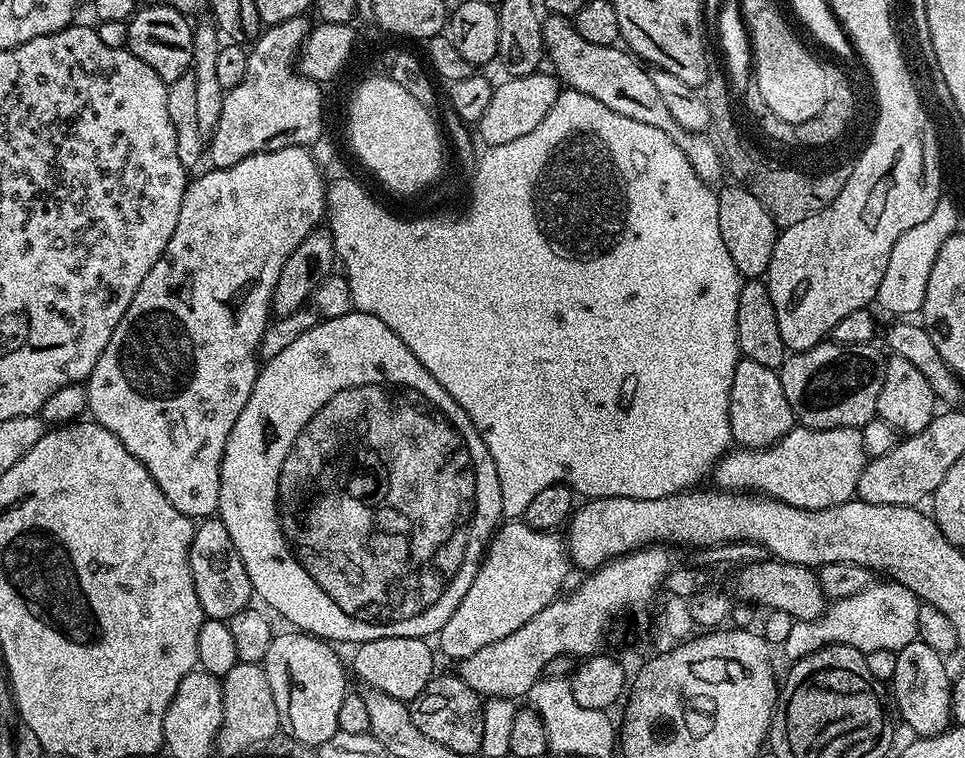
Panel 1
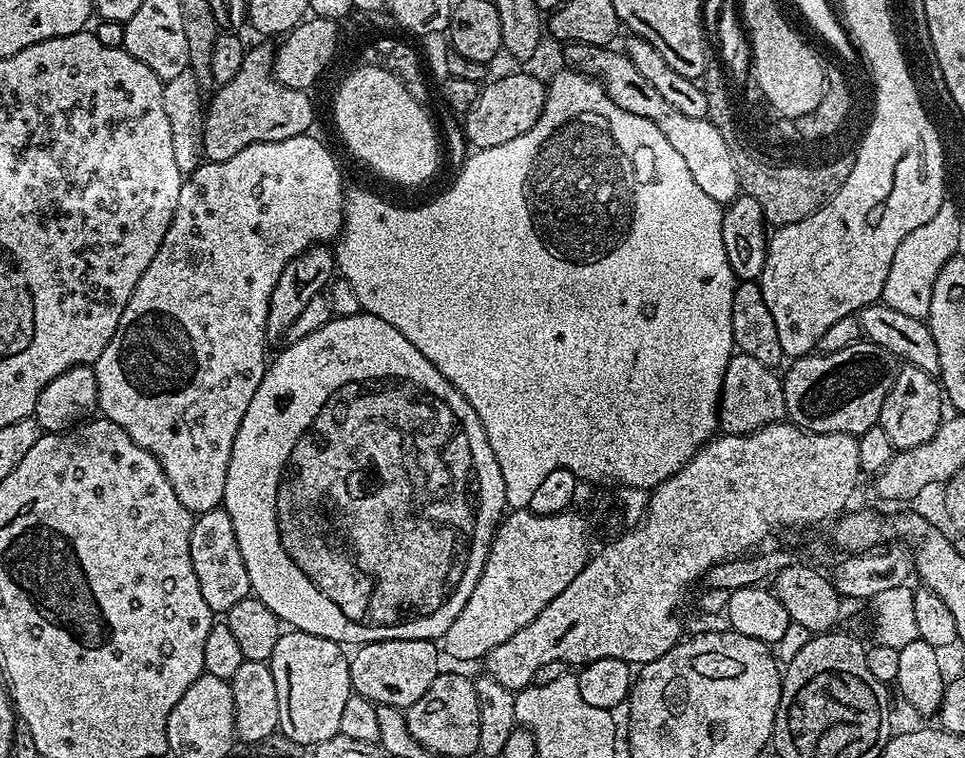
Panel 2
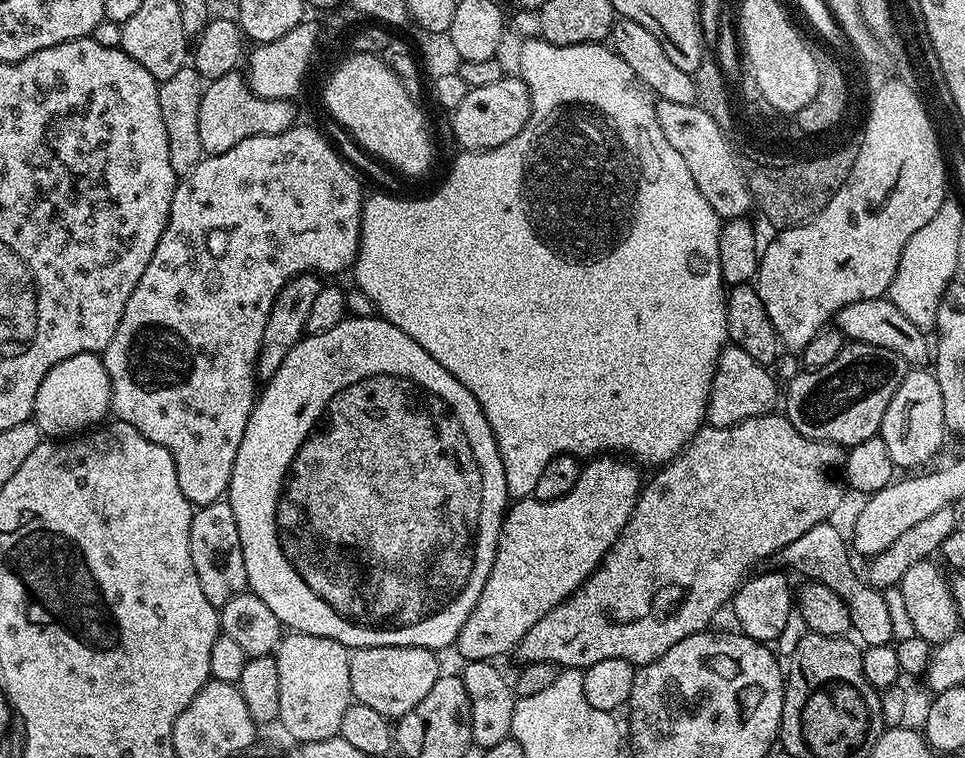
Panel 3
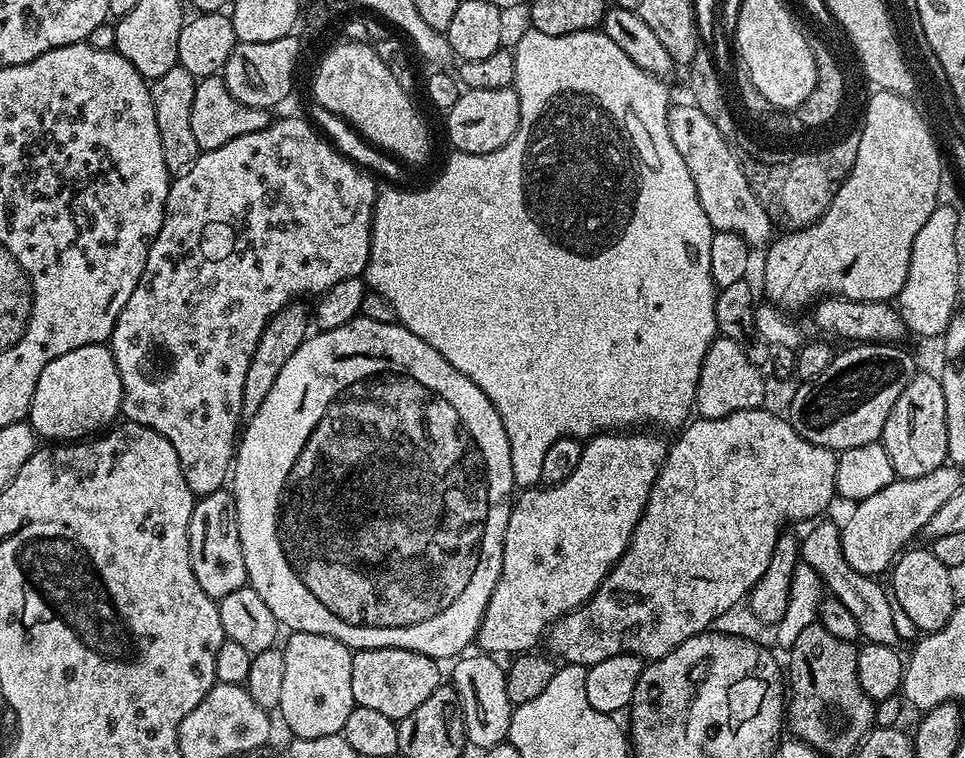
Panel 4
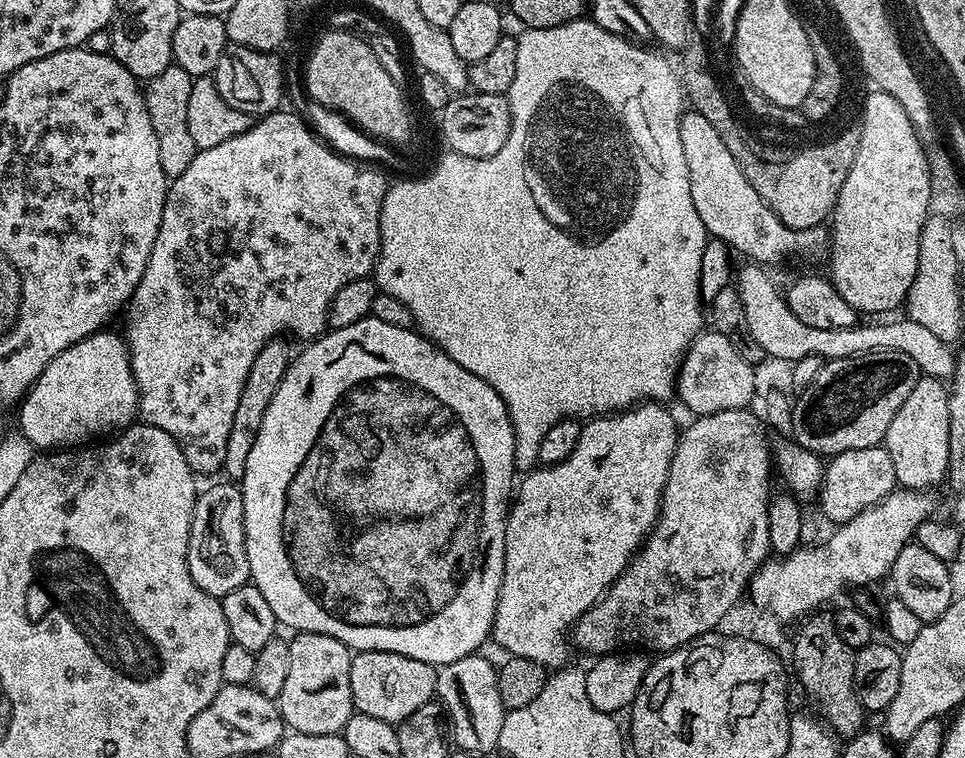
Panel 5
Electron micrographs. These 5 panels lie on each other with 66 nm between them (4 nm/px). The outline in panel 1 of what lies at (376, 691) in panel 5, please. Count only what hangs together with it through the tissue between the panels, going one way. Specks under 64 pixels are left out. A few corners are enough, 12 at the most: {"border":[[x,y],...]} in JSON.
{"border":[[374,638],[350,668],[411,702],[434,675],[427,639]]}

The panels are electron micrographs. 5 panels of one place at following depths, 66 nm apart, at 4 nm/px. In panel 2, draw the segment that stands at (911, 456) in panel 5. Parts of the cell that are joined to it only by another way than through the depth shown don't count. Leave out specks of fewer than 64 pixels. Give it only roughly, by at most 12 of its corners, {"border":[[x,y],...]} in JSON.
{"border":[[904,366],[878,427],[893,449],[922,446],[945,419],[931,372]]}

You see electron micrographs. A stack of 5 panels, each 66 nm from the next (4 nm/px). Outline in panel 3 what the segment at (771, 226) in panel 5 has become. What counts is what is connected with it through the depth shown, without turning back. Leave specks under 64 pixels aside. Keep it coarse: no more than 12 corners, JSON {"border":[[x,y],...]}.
{"border":[[660,100],[656,120],[721,221],[751,192],[731,142],[699,103]]}

